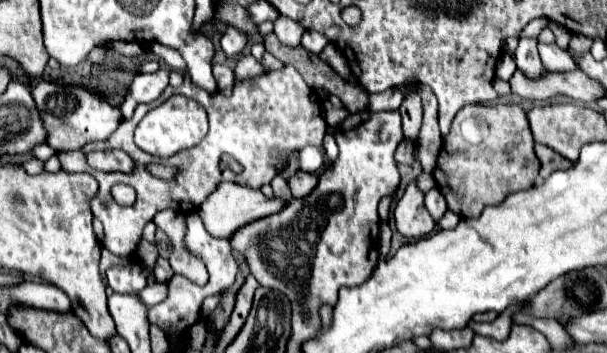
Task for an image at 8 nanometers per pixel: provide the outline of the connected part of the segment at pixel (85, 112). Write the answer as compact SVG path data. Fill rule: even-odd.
M40 81L32 89L32 97L36 101L36 109L40 109L40 117L44 121L44 129L48 131L48 145L54 151L72 151L80 149L90 141L102 141L108 139L120 119L118 109L102 101L98 95L82 89L82 87L70 87L70 85L56 85L48 81Z

